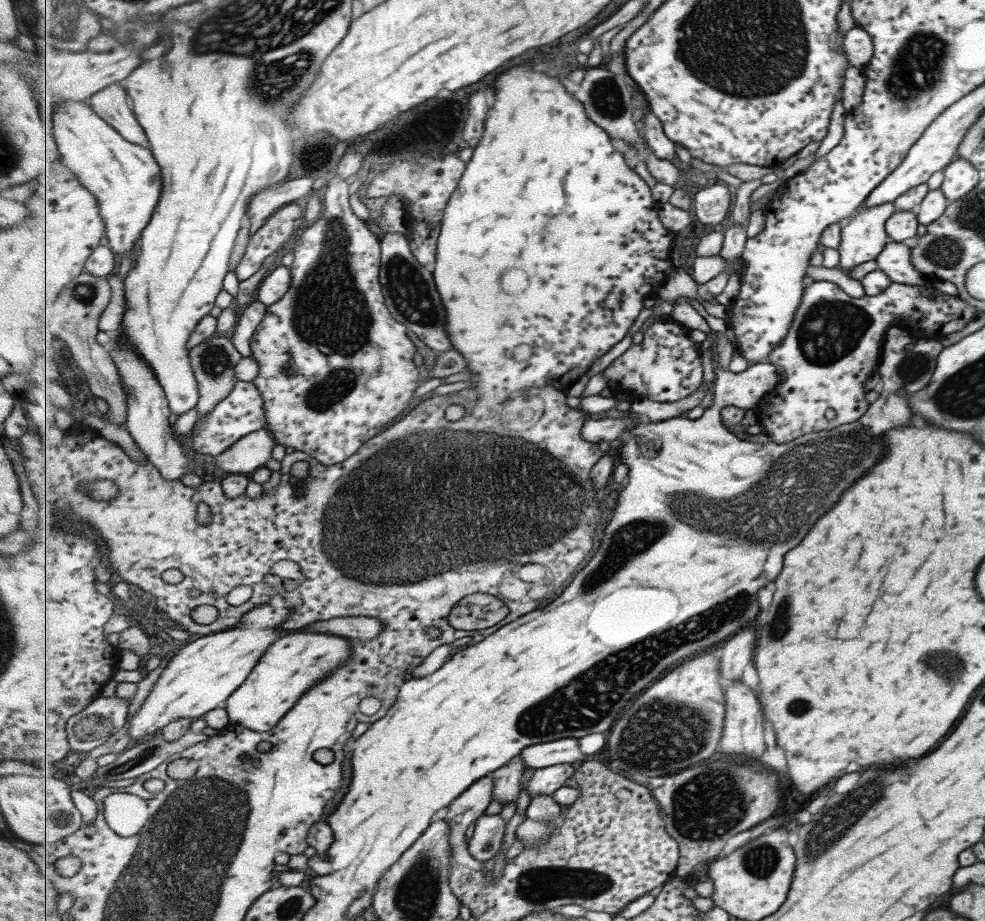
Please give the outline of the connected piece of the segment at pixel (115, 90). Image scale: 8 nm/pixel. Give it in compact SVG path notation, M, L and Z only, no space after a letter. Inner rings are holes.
M119 82L95 93L89 102L98 116L113 126L123 138L141 146L149 142L145 129L137 121L134 109L129 104L128 92Z

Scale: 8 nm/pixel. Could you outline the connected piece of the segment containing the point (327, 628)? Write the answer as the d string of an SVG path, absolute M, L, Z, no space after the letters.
M359 616L359 618L335 618L329 622L321 620L308 624L299 631L315 631L325 632L325 634L343 634L347 638L363 638L363 640L375 640L381 632L383 632L385 624L379 618L367 618L367 616Z

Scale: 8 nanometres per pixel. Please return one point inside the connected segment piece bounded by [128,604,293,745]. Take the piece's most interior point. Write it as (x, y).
(202, 675)

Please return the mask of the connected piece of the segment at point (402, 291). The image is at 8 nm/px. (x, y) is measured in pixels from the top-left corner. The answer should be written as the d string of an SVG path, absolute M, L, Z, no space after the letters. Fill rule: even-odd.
M393 232L383 236L382 239L382 269L380 270L380 278L384 294L386 296L386 305L390 308L393 318L398 322L407 326L407 329L417 335L417 337L424 342L424 344L432 349L434 352L443 354L446 351L454 350L449 334L445 330L447 326L447 312L441 300L441 294L434 277L433 268L425 266L419 262L419 259L413 254L410 238L400 232Z

